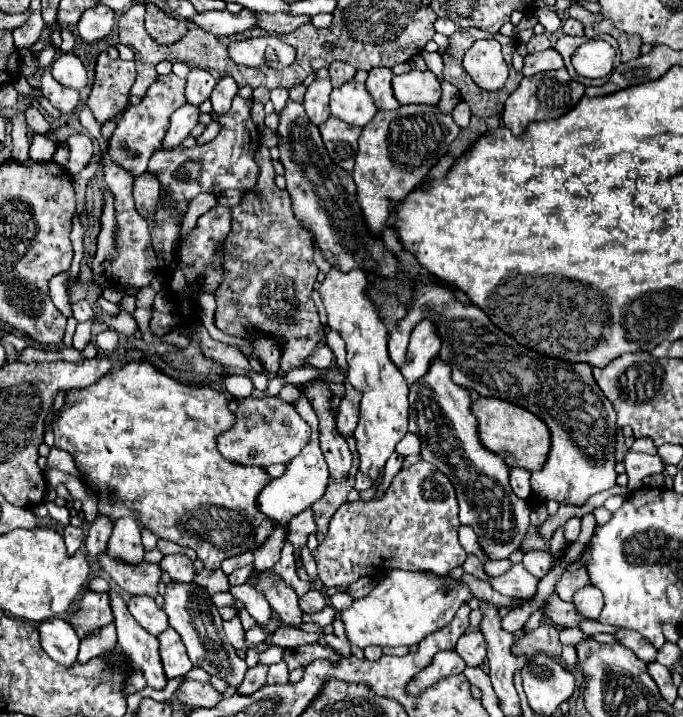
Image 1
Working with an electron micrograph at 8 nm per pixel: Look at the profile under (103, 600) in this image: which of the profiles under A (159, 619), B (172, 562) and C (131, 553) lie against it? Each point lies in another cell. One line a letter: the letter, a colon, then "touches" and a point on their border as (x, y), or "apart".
A: apart
B: apart
C: apart

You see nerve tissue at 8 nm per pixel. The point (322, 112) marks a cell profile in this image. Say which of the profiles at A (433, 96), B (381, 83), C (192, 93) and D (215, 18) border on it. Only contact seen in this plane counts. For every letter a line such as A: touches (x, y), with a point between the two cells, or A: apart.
A: apart
B: apart
C: apart
D: apart

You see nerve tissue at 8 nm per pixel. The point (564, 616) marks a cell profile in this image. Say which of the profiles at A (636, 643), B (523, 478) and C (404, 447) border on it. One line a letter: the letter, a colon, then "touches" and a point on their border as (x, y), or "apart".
A: apart
B: apart
C: apart

